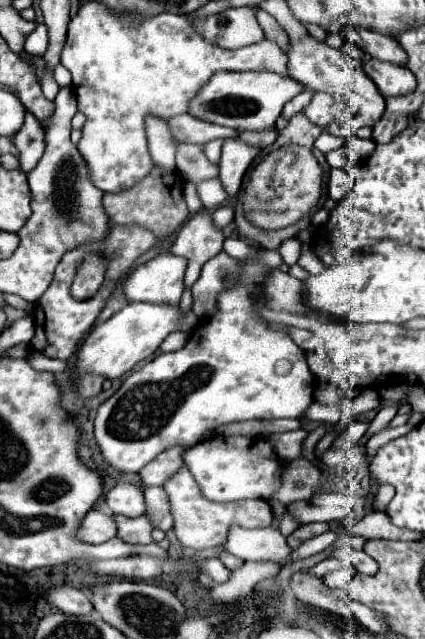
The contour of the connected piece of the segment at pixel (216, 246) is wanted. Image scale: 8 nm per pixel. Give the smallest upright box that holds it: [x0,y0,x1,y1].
[170,213,224,289]

